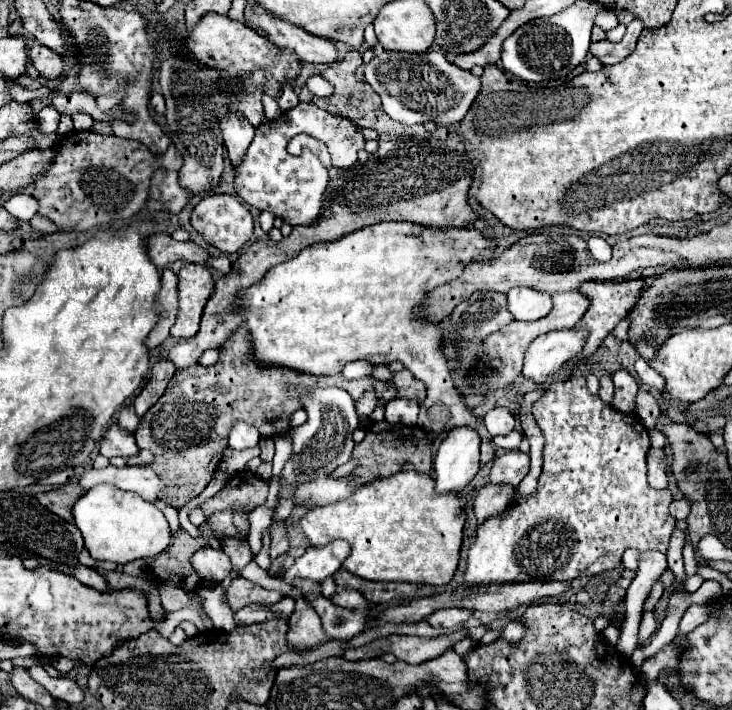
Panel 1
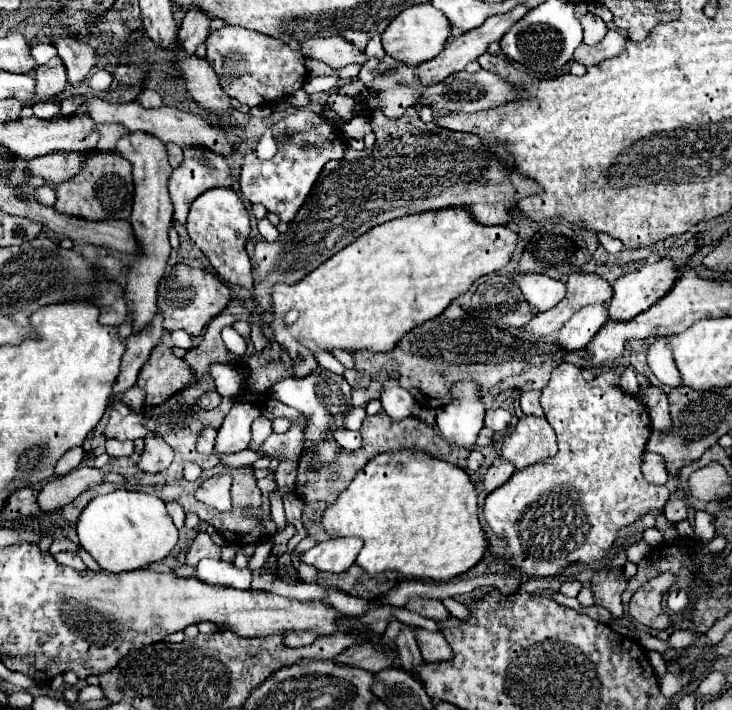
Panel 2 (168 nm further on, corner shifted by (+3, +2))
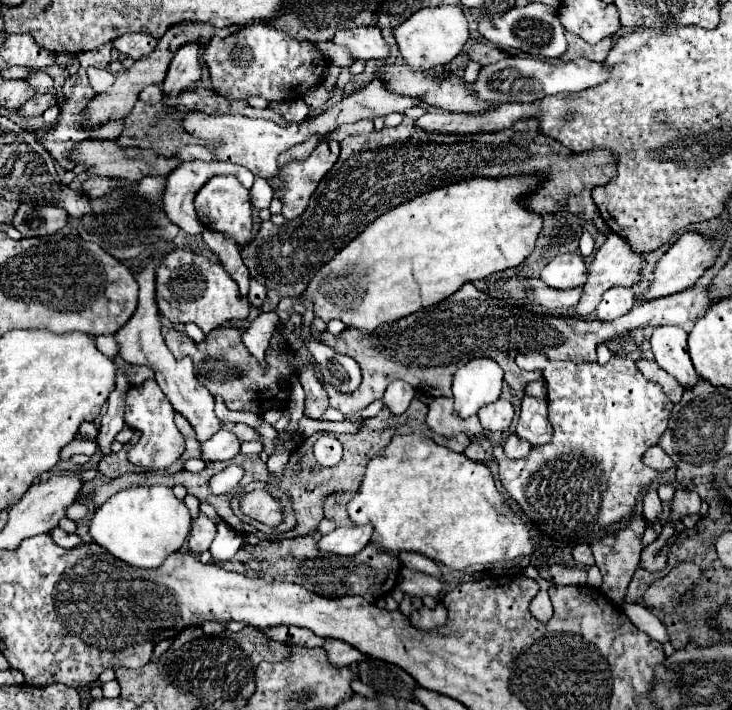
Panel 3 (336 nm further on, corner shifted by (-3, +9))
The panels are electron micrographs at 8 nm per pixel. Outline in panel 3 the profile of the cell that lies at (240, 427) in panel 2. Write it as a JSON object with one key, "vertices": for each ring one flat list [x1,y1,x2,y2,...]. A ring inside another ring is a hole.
{"vertices":[[221,428,217,434,213,434,207,442,201,444,201,450,203,450,203,460,211,460,211,462,217,462,217,460,231,460,239,454,241,450,241,440,227,428]]}

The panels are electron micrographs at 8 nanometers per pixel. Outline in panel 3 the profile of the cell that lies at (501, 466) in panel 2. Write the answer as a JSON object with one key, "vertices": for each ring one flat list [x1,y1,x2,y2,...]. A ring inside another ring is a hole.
{"vertices":[[511,434,511,436,507,438,507,442,503,444,503,450,505,450,505,456,507,456,507,458,521,460,521,458,525,458,525,456,529,454,531,446,529,446,529,442,525,442,525,440,521,440,521,438,517,438,517,436]]}

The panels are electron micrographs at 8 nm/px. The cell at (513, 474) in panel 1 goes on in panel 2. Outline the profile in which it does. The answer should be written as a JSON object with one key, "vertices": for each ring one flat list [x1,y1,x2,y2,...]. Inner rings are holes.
{"vertices":[[521,415,515,431,501,445,501,457,517,469,535,465,557,453,555,431,545,417]]}

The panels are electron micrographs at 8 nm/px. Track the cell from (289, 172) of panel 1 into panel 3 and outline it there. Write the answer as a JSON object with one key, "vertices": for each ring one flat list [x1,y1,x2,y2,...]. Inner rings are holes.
{"vertices":[[317,144,315,150,311,152,311,156,307,156,305,160,291,160,291,162,287,162,285,166,281,166,277,170,277,174,273,178,267,180,269,186,275,192,275,198,281,200,283,216,287,220,297,218,297,216,301,216,305,212,305,206,309,204,309,198,311,198,313,190,317,188,317,182,331,170,331,166,335,164,337,156,339,156,339,148,333,148,329,144]]}

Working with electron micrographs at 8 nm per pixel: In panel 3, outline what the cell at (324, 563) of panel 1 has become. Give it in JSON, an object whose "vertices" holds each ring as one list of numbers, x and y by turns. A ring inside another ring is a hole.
{"vertices":[[343,526,343,528,335,528,333,532,329,532,327,536,323,536,317,544,317,548,321,552,331,552,337,556,353,556,357,552,361,552,367,544,369,538,373,534,373,526]]}

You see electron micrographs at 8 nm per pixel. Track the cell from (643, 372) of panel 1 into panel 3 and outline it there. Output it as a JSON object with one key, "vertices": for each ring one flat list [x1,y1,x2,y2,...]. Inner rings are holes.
{"vertices":[[659,326,651,336,651,350,655,362,669,372,683,388,691,388,699,382,699,374,693,370,687,352,687,332,677,326]]}

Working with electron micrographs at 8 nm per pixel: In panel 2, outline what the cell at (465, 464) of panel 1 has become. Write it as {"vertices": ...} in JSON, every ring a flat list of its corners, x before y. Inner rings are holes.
{"vertices":[[457,381,453,401,437,409,437,427,455,447,473,447,479,429,483,427,485,403,477,381]]}

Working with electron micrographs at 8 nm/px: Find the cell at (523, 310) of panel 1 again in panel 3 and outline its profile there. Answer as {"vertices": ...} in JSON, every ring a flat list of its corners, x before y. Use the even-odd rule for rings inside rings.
{"vertices":[[561,254,553,258,539,274,539,278,557,290,571,290,585,284,587,270,585,262,577,254]]}

